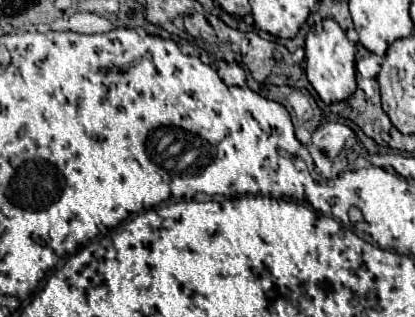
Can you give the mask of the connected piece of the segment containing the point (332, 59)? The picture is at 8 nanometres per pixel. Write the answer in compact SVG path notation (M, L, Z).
M325 19L309 31L307 43L305 43L305 63L307 63L305 67L307 79L313 85L313 89L319 93L323 103L329 105L329 103L345 101L355 93L357 89L355 47L349 43L345 31L333 19Z

